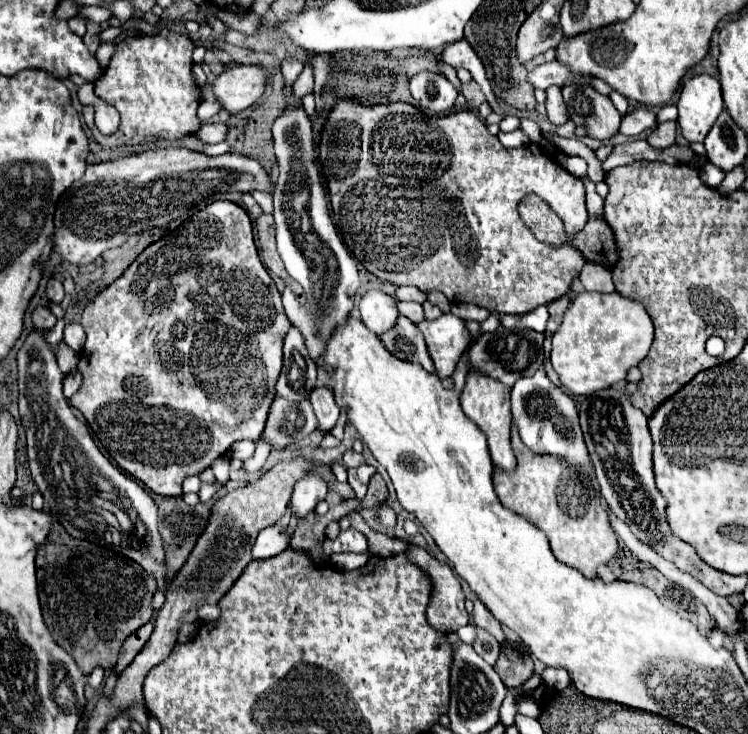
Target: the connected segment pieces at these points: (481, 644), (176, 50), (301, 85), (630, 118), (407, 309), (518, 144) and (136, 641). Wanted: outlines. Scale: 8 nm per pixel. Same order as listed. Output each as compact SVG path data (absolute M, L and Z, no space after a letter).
M478 628L478 636L476 636L476 642L474 642L474 650L488 662L494 666L494 662L498 660L498 654L500 654L500 644L496 642L494 636L490 636L488 632L480 630Z
M162 28L154 34L126 36L116 42L110 64L94 82L94 94L120 112L120 128L114 134L104 136L94 124L94 108L84 106L82 116L96 142L106 148L118 148L156 142L154 138L180 140L196 134L202 126L196 116L202 92L192 76L192 50L194 44L188 34L170 28Z
M306 64L304 66L304 70L302 70L302 74L298 76L298 80L294 82L294 94L298 96L298 98L302 98L302 96L306 96L306 94L310 94L312 90L314 90L314 68L312 68L312 64Z
M636 108L634 112L630 112L622 118L618 132L624 136L638 136L640 132L644 132L646 128L652 128L652 126L656 126L656 114L648 108Z
M398 302L398 310L402 316L410 318L414 324L422 322L424 320L424 312L422 312L422 306L416 304L416 302Z
M514 130L514 132L508 132L508 134L498 132L498 138L500 138L500 142L502 142L506 148L522 148L522 146L530 144L528 136L526 136L522 130Z
M148 622L148 624L144 624L140 630L136 630L134 634L130 634L130 638L126 638L126 642L124 642L122 650L120 650L120 656L118 656L118 662L116 662L116 668L114 668L116 674L120 674L120 672L122 672L122 670L134 660L134 656L144 648L144 644L148 642L152 630L154 630L154 624Z

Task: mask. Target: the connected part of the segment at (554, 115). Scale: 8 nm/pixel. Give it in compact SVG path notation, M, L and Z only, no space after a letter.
M550 86L546 90L548 94L548 100L546 100L546 110L548 110L548 120L552 124L564 124L568 122L568 112L566 112L566 106L562 102L562 92L558 86Z

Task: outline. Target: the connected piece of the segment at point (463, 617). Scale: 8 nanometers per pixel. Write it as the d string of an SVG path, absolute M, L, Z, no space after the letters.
M412 546L406 556L416 562L432 580L434 590L430 598L430 626L444 634L456 632L460 626L466 626L468 614L464 608L462 586L450 566L432 558L420 546Z

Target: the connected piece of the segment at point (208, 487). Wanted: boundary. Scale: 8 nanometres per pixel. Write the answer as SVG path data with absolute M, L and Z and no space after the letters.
M220 482L202 484L202 486L200 486L200 492L198 492L200 502L208 502L208 500L212 500L214 494L216 494L220 488L222 488L222 484L220 484Z

